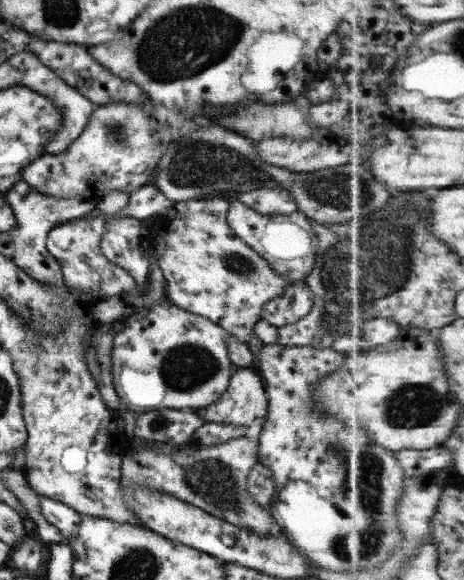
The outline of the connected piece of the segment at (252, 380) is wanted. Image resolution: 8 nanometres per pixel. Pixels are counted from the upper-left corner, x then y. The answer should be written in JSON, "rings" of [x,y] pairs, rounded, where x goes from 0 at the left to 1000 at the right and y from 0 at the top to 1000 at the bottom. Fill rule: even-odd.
{"rings":[[[504,633],[485,674],[457,697],[414,709],[444,729],[470,728],[496,731],[498,736],[537,736],[547,731],[547,734],[565,736],[575,716],[575,690],[569,679],[571,666],[563,650],[537,636]]]}

